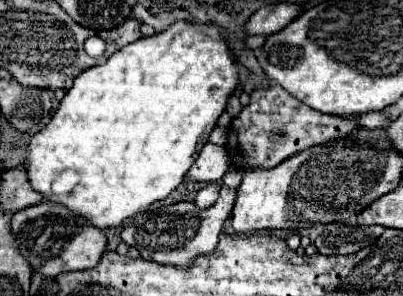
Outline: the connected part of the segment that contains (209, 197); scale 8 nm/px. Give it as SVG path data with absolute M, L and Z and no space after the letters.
M209 184L209 186L201 188L197 192L197 196L195 196L195 206L199 206L201 210L207 208L207 206L213 206L215 200L217 200L217 196L219 196L219 188L221 188L219 184Z

